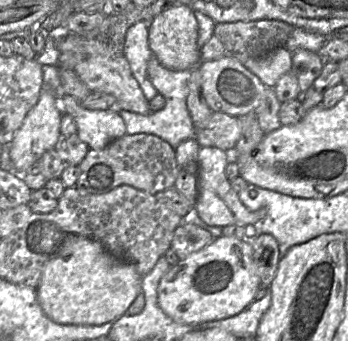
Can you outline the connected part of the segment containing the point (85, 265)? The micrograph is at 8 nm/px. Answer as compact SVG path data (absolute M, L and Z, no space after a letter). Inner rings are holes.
M80 237L65 244L58 256L45 265L36 289L37 299L44 314L58 324L102 325L113 323L125 315L129 306L141 293L142 278L133 263L112 256L99 241Z

